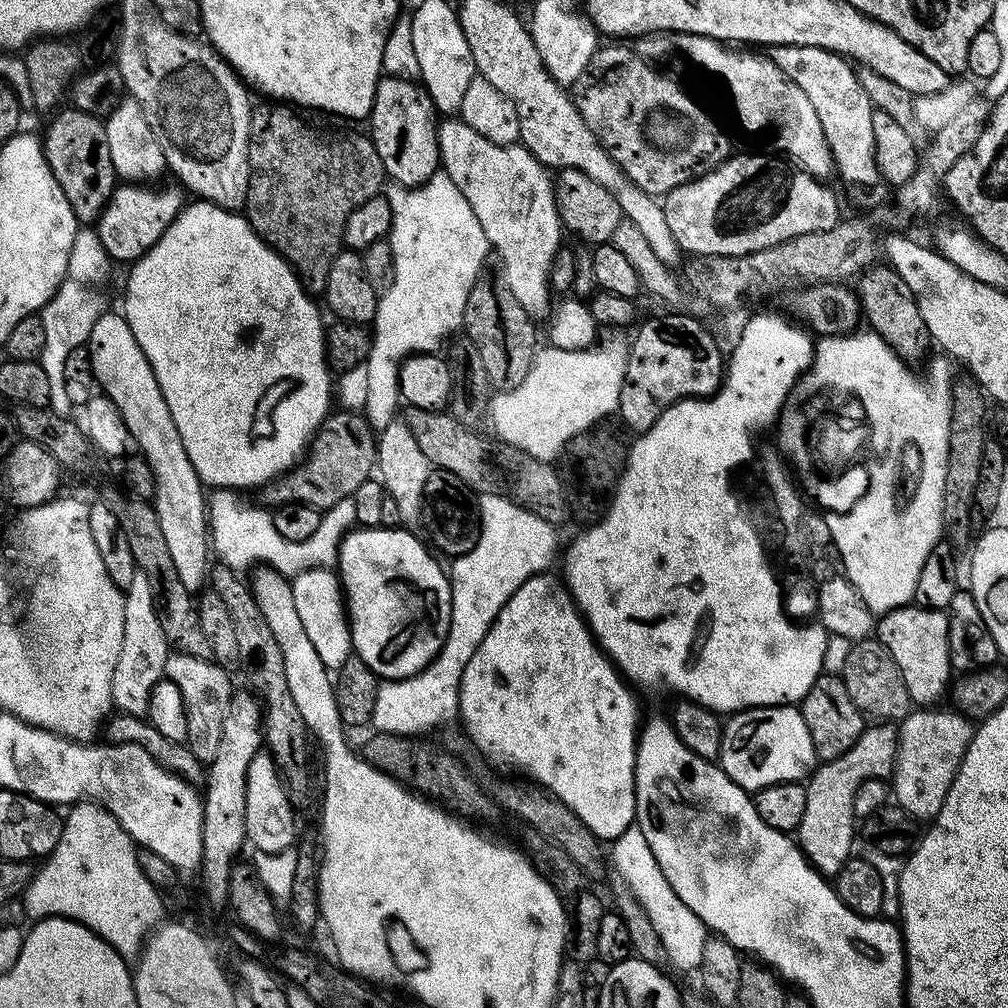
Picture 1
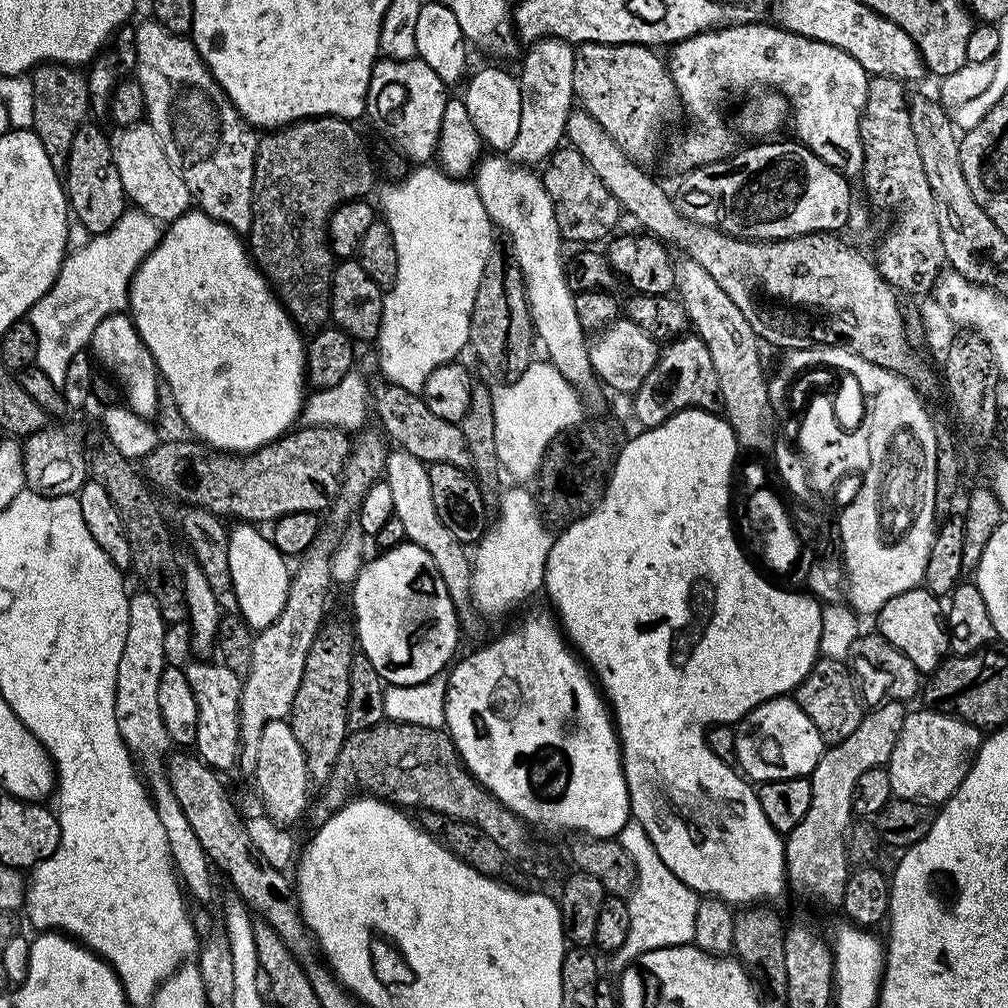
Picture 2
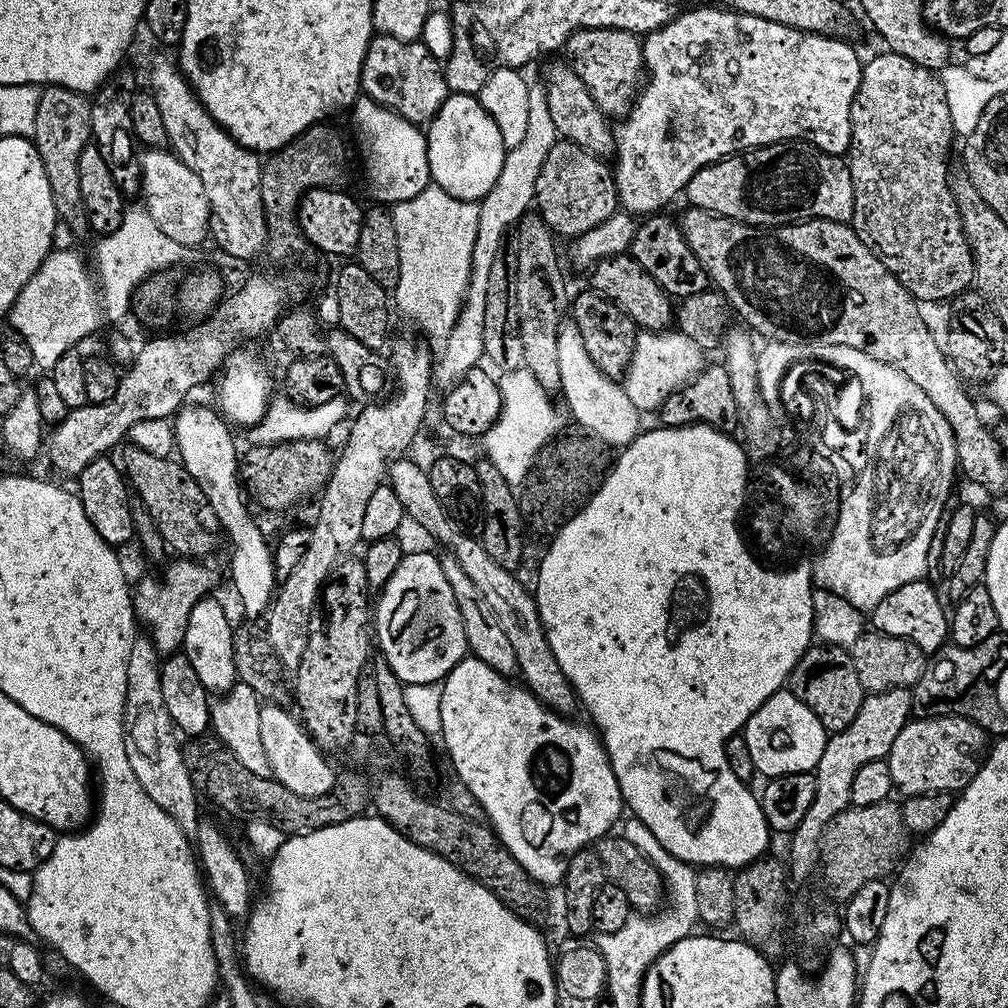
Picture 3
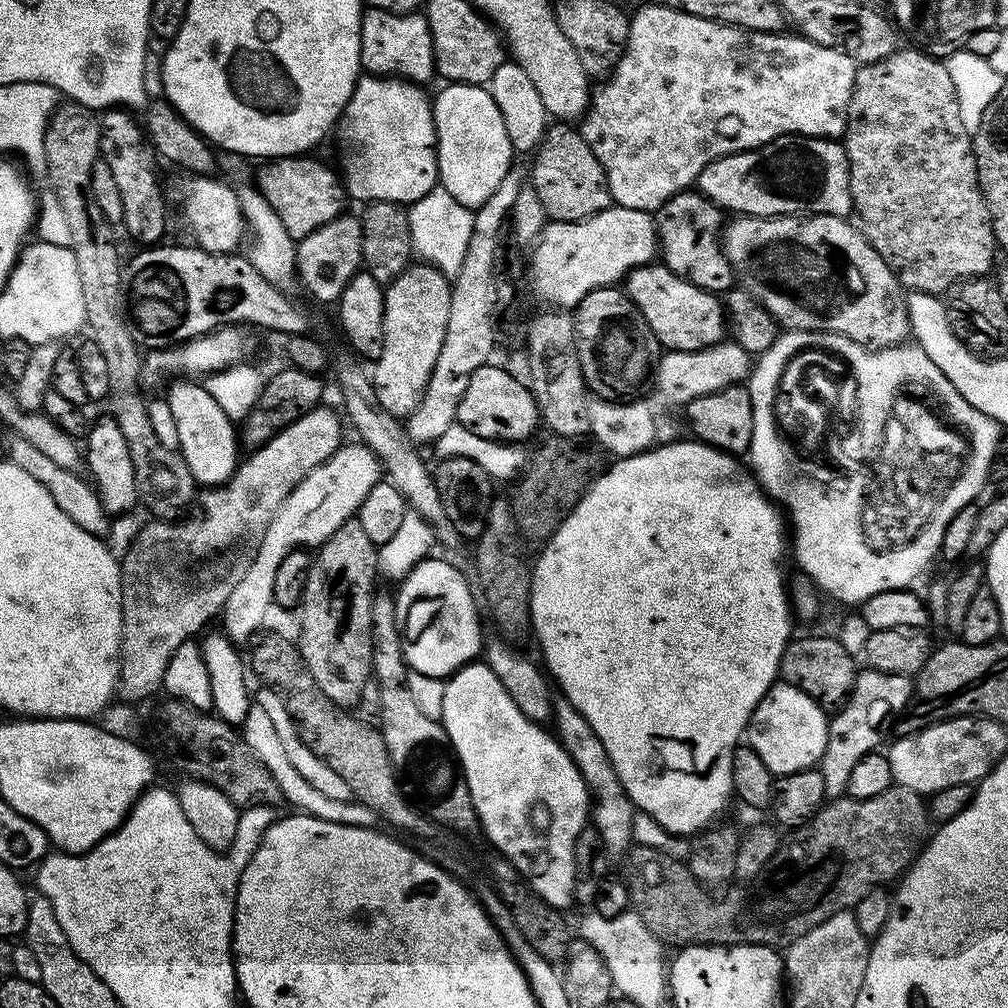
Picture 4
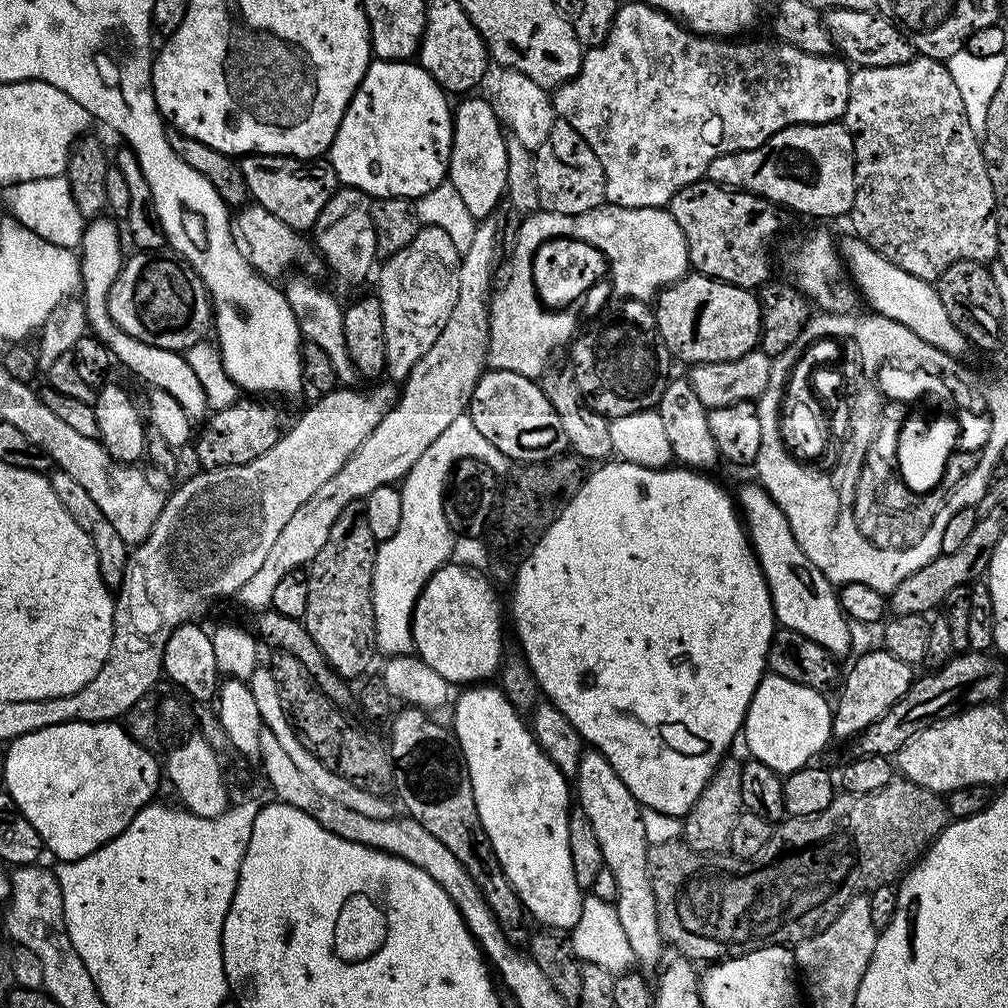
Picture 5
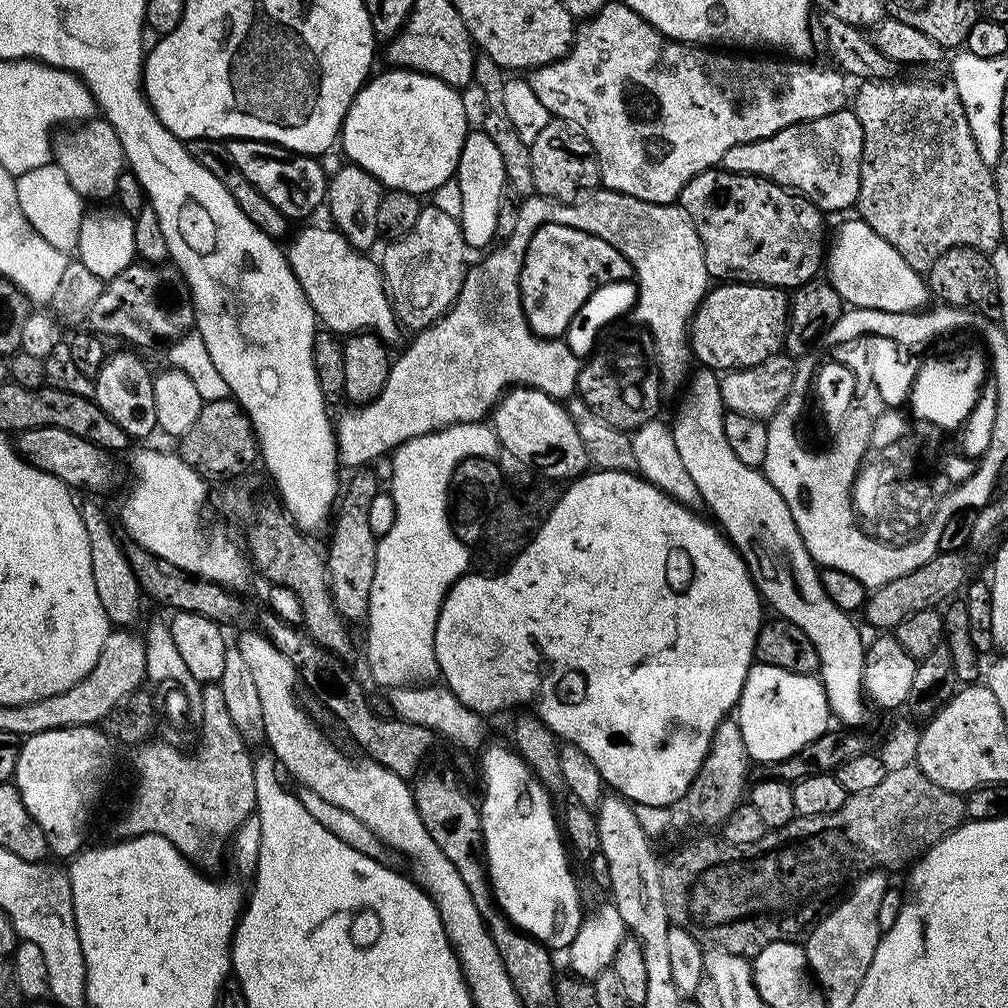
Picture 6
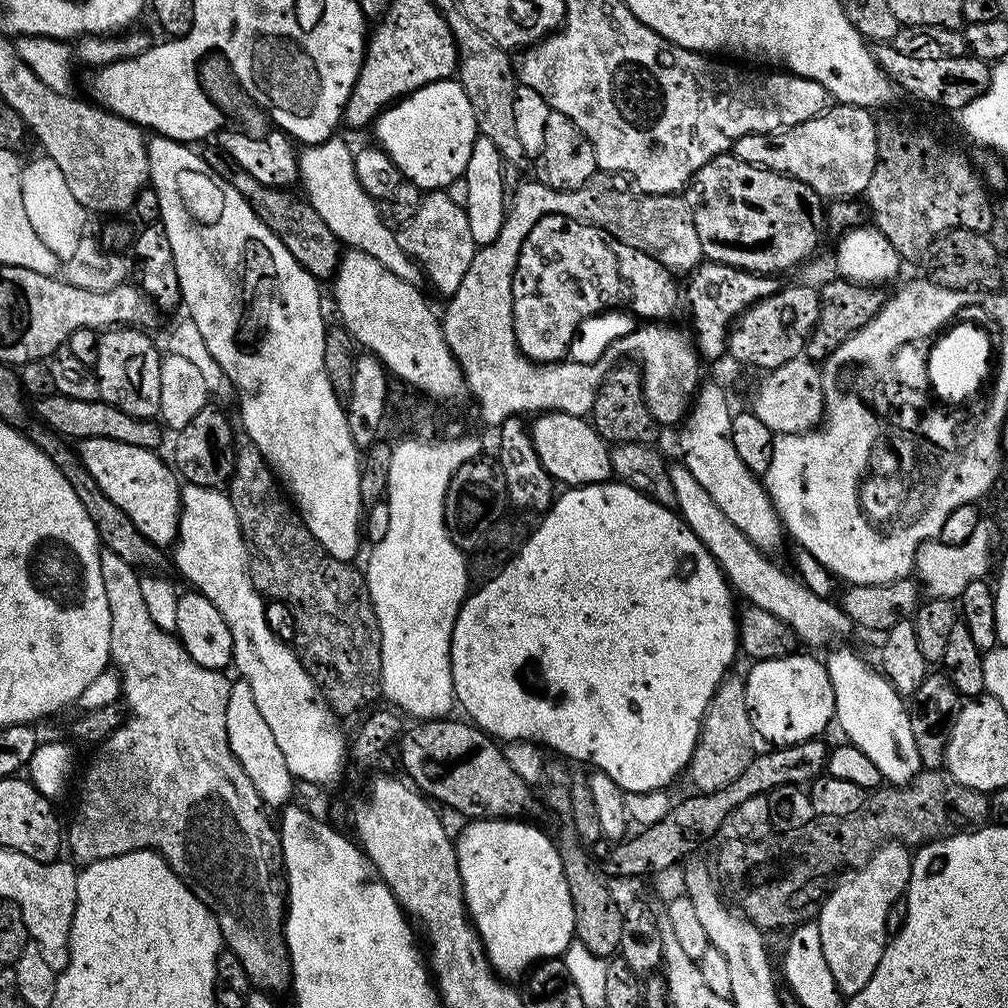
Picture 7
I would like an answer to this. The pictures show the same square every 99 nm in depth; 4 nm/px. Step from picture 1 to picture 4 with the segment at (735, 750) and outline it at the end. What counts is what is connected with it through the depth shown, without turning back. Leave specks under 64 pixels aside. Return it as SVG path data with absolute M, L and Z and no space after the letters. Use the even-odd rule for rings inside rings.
M777 682L758 702L748 720L746 744L754 749L758 758L762 758L762 762L766 762L766 766L777 777L800 772L803 768L819 765L822 750L826 750L828 721L825 709L816 699L794 686Z

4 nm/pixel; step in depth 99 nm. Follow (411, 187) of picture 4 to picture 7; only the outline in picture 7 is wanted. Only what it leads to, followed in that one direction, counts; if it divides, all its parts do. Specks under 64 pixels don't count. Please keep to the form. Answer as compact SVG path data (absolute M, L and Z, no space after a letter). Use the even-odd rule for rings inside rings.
M449 78L433 84L422 86L418 91L403 96L401 100L388 105L374 121L376 136L394 166L405 181L416 184L421 190L444 190L450 182L463 176L466 162L470 162L470 150L474 150L474 142L478 135L474 106L470 106L470 98L466 98L466 90L462 90L459 79Z

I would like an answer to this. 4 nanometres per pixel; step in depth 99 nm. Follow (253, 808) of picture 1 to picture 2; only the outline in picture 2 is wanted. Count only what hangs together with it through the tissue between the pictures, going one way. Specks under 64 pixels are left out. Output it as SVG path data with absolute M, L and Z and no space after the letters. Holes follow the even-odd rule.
M275 720L266 722L266 728L262 730L262 738L258 741L258 758L256 759L256 770L254 773L256 788L260 791L260 796L264 799L263 811L268 819L273 820L280 826L288 826L291 820L296 820L300 815L305 815L310 804L310 781L306 770L306 758L302 754L302 746L298 746L298 738L294 738L292 726L288 720Z

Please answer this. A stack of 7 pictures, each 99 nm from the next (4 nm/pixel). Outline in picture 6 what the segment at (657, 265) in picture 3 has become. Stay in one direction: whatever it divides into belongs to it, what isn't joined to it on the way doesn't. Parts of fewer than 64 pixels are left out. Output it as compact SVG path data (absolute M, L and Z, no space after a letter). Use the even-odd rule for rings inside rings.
M723 167L708 168L699 172L680 191L680 207L690 214L694 230L702 242L704 261L709 277L720 282L741 284L768 284L771 288L795 290L806 282L817 279L826 260L826 236L824 240L825 213L799 192L783 188L773 180L761 176L747 176L737 172L725 172Z

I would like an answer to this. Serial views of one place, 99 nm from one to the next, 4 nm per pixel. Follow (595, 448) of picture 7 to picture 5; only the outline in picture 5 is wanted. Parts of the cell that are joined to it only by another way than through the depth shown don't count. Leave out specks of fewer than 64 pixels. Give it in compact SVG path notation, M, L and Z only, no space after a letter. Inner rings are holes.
M497 368L485 371L474 386L466 415L474 422L478 434L494 442L509 461L541 464L543 460L555 460L569 451L561 419L554 406L550 406L550 398L546 398L543 387L531 376Z

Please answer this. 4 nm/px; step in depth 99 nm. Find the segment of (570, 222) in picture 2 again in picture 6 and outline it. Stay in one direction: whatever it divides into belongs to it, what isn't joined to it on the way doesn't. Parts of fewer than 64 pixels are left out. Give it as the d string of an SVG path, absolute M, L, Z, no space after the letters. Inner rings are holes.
M549 119L542 134L530 145L530 166L534 166L534 186L542 196L565 202L575 201L601 187L600 160L590 141L564 120Z

